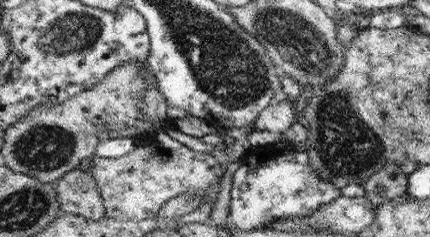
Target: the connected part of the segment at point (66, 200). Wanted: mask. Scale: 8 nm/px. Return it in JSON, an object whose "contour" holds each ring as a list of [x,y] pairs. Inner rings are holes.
{"contour":[[[81,165],[62,175],[54,188],[62,212],[93,221],[106,216],[96,179],[90,174],[87,165]]]}

